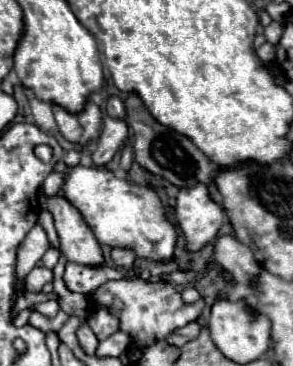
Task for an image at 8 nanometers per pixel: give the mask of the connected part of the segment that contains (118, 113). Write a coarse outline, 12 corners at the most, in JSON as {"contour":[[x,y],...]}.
{"contour":[[109,97],[107,113],[125,119],[125,107],[119,97]]}

